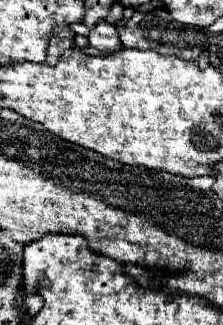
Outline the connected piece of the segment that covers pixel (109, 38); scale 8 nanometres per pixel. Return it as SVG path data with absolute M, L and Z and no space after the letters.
M99 21L91 33L89 33L89 45L99 49L101 53L115 53L119 49L123 49L123 43L119 39L119 31L115 25L107 23L107 21Z

